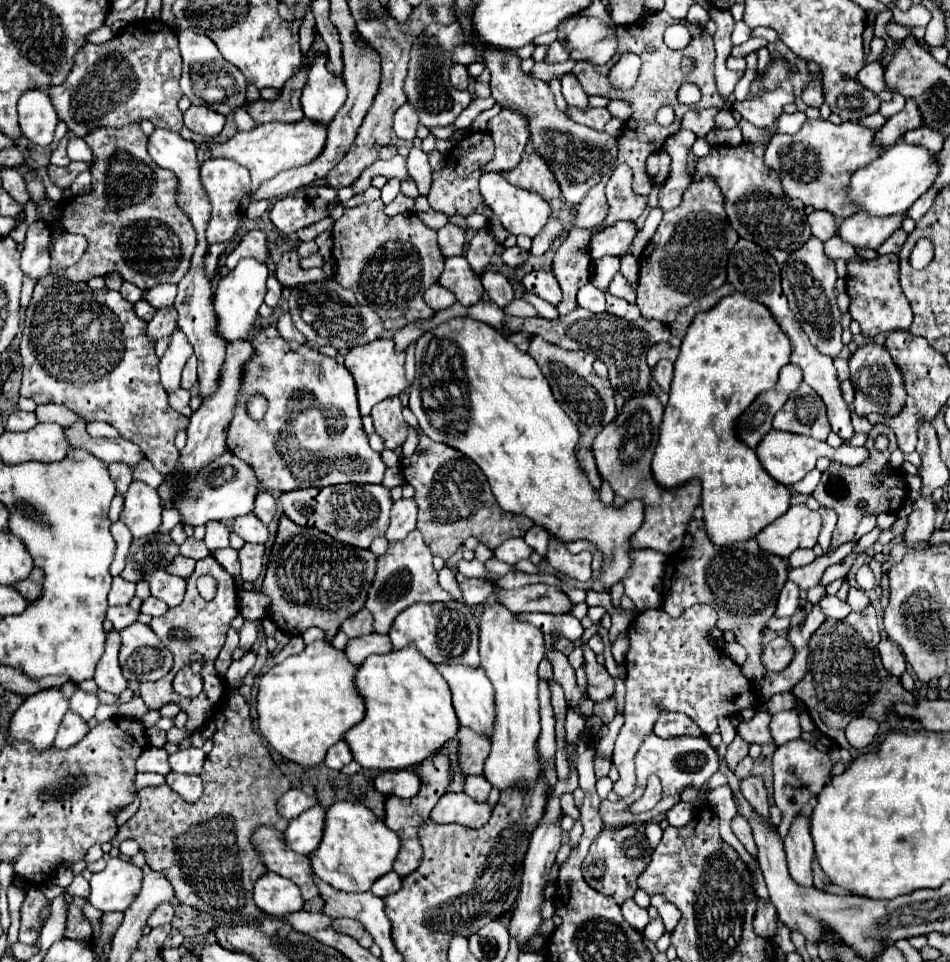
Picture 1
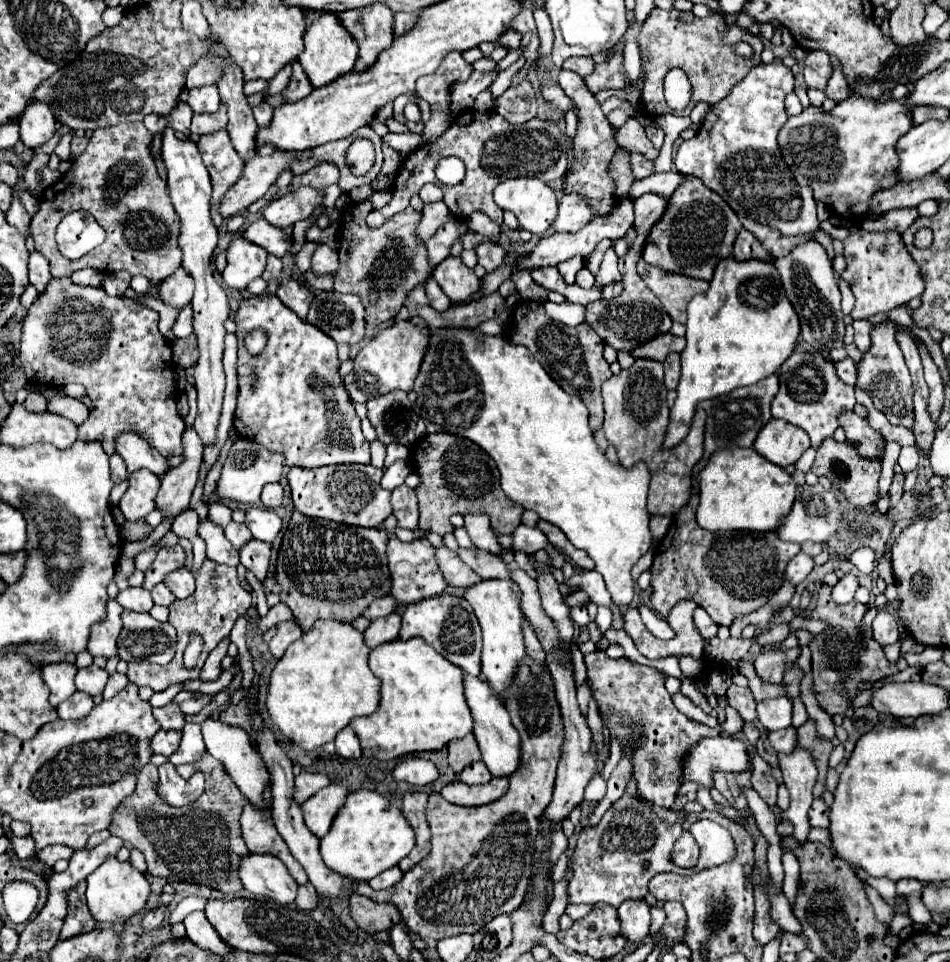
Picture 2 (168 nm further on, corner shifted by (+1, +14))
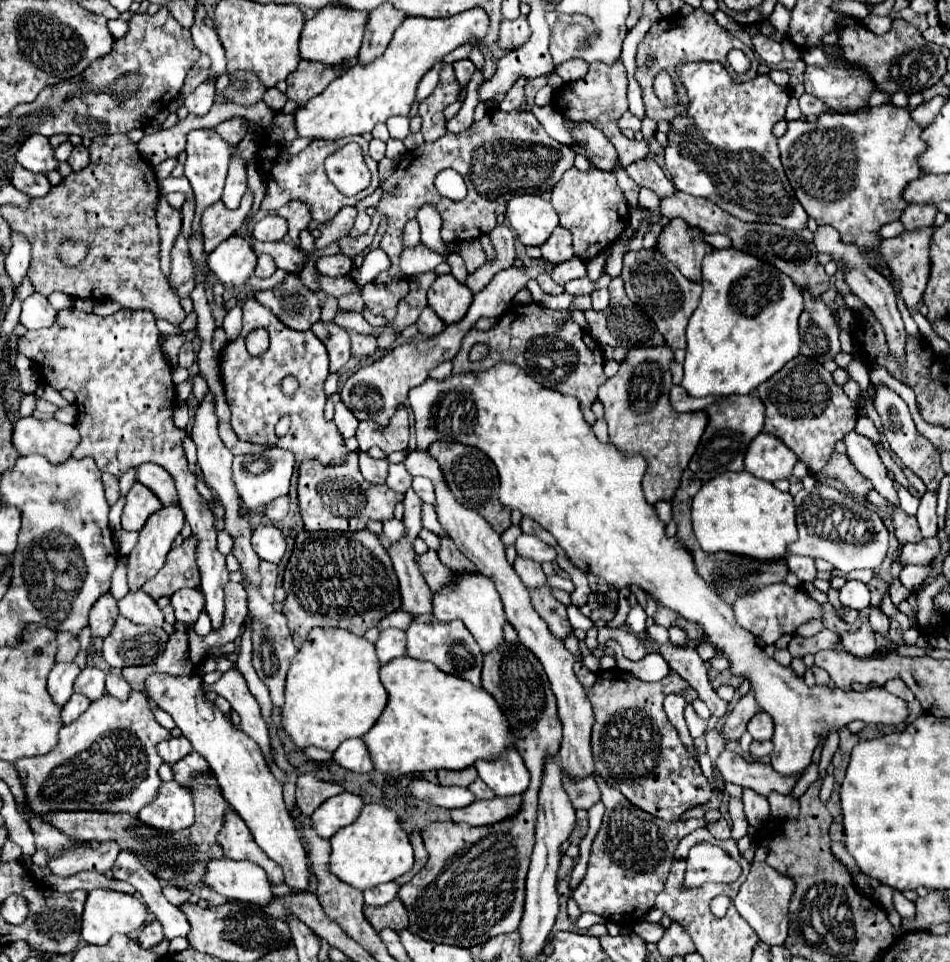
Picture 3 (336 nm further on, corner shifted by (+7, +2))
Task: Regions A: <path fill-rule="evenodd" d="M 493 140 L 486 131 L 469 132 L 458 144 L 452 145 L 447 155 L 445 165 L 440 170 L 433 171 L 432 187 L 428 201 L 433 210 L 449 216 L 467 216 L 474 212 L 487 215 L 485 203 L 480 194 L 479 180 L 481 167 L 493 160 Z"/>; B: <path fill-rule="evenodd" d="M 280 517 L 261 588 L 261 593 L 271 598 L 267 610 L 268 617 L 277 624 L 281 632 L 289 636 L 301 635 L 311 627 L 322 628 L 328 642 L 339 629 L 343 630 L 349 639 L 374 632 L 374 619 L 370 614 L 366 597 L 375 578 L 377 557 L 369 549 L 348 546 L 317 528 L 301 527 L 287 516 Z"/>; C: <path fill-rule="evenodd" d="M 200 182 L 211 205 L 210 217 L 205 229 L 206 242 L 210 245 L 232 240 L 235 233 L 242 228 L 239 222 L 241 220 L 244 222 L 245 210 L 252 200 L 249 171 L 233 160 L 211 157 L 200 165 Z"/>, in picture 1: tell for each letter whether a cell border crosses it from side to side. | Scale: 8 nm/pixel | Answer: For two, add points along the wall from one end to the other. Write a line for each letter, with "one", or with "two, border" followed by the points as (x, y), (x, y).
A: one
B: two, border (367, 606), (362, 607), (349, 616), (339, 626), (340, 628)
C: one

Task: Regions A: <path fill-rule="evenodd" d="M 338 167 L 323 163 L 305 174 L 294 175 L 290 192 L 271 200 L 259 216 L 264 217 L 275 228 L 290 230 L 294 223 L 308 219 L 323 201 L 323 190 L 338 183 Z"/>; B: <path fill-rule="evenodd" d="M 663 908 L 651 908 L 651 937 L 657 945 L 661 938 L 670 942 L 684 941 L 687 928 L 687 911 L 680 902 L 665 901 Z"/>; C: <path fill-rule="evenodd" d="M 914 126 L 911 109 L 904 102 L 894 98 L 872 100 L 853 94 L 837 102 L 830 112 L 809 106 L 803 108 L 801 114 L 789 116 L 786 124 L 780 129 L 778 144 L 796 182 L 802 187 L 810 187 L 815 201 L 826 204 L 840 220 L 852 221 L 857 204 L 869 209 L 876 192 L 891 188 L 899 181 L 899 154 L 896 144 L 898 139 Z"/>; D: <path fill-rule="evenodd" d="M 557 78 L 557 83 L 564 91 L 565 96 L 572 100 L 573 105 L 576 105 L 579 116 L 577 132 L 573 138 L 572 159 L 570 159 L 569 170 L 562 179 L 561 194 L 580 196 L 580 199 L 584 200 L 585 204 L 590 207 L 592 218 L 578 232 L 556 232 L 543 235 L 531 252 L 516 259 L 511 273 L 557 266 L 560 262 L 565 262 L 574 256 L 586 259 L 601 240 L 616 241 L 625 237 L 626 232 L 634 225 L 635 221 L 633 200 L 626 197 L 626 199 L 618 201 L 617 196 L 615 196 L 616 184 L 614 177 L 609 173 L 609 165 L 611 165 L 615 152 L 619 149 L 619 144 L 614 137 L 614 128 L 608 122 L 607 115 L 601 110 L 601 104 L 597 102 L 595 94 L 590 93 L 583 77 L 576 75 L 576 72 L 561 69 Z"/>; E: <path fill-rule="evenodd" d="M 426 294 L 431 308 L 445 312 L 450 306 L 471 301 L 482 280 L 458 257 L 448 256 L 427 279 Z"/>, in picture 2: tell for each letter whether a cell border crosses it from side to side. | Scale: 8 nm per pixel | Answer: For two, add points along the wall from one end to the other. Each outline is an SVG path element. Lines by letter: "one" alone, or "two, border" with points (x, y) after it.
A: two, border (290, 190), (311, 186), (322, 191)
B: two, border (663, 908), (665, 913), (664, 923), (652, 936)
C: one
D: two, border (619, 201), (615, 208), (607, 215), (592, 217)
E: two, border (432, 275), (439, 288), (453, 304)

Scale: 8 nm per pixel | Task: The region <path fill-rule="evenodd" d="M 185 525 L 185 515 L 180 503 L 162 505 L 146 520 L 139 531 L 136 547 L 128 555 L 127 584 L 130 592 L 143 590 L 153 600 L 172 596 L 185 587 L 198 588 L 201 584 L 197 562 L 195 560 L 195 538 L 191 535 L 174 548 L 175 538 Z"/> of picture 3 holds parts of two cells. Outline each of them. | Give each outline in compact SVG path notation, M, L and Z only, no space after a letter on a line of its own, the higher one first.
M178 502L162 505L162 508L159 508L157 512L148 517L143 528L139 531L136 547L128 555L127 584L130 592L141 590L144 582L160 571L167 558L168 551L173 548L172 543L174 543L175 538L180 534L184 525L184 511Z
M191 535L176 548L168 551L167 558L152 578L146 580L142 589L153 600L172 596L185 587L198 588L201 584L195 560L195 538Z

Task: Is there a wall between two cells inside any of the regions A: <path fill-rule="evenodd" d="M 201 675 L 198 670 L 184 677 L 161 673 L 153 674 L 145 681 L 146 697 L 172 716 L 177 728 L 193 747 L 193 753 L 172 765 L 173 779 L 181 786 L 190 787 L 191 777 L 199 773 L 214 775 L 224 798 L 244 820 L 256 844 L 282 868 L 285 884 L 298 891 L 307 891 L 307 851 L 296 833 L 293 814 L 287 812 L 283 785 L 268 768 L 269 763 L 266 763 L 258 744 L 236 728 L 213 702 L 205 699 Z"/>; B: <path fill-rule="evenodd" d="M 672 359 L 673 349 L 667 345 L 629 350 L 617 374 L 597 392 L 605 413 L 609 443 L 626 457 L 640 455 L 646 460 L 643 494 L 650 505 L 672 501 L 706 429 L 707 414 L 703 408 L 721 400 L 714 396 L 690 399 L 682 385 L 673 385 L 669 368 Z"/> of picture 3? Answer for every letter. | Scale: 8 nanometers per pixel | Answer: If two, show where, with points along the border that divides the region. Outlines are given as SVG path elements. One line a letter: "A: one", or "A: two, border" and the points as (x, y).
A: two, border (194, 752), (199, 753), (203, 757), (210, 773)
B: two, border (672, 384), (668, 393), (668, 403), (672, 410), (676, 412), (702, 411)

